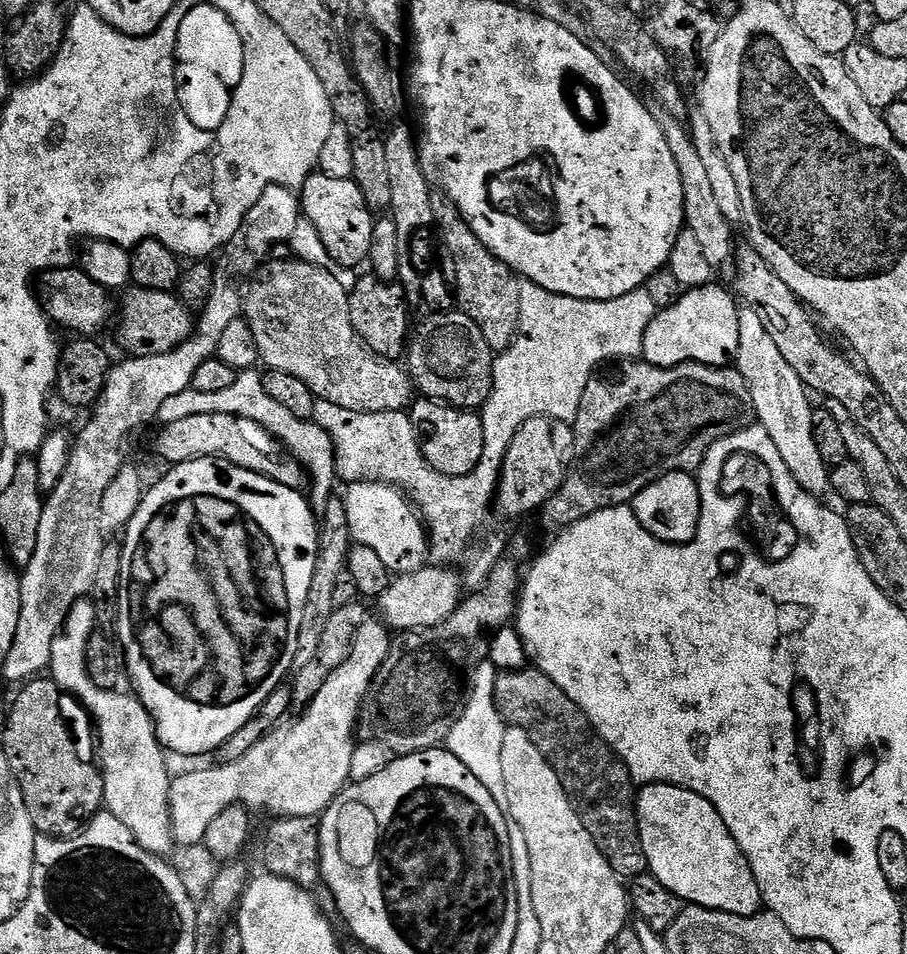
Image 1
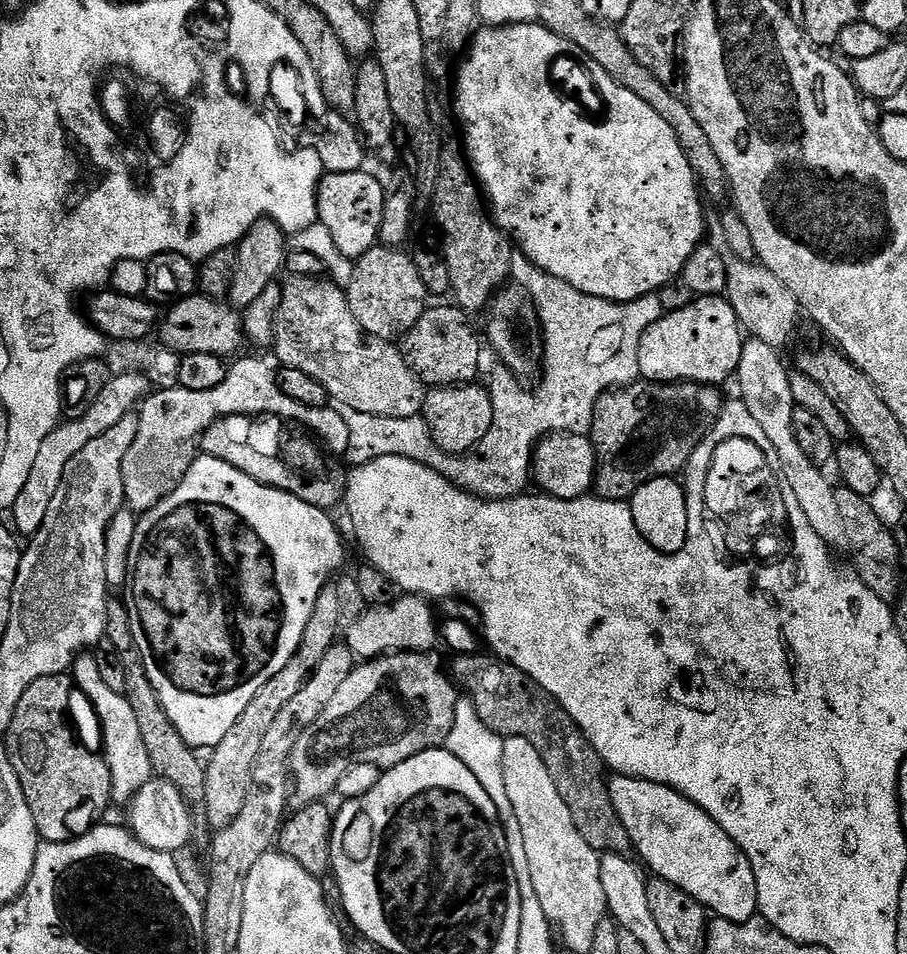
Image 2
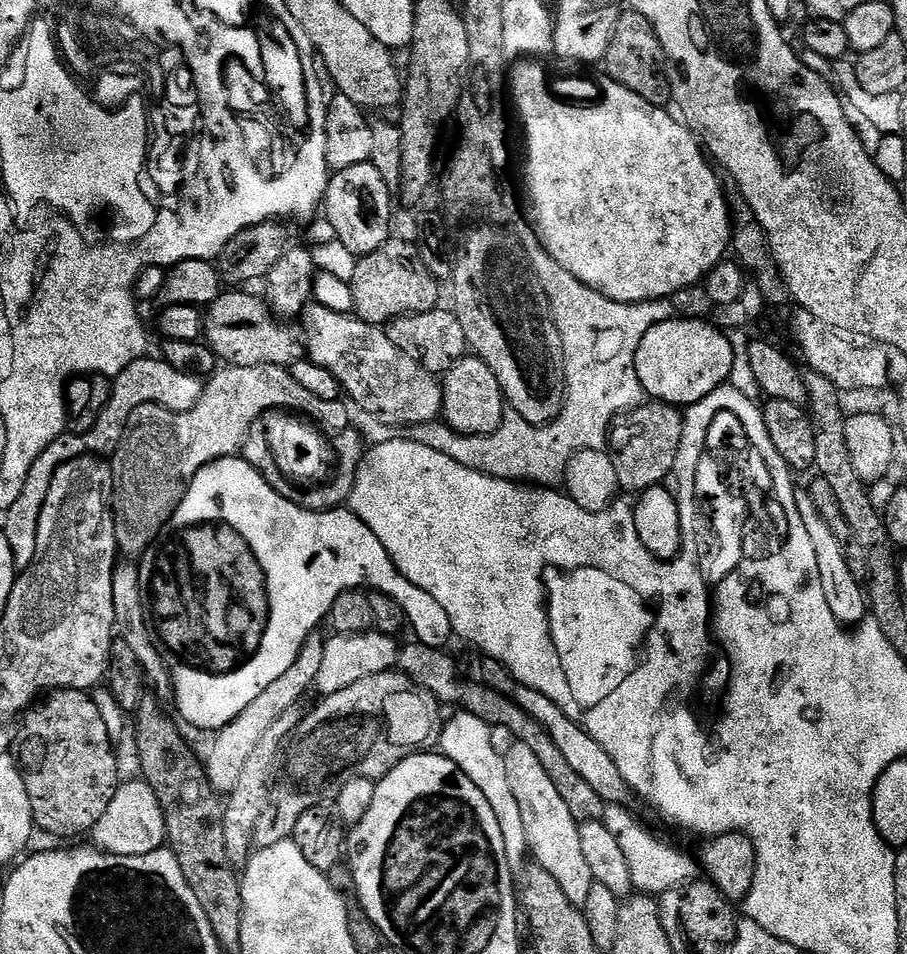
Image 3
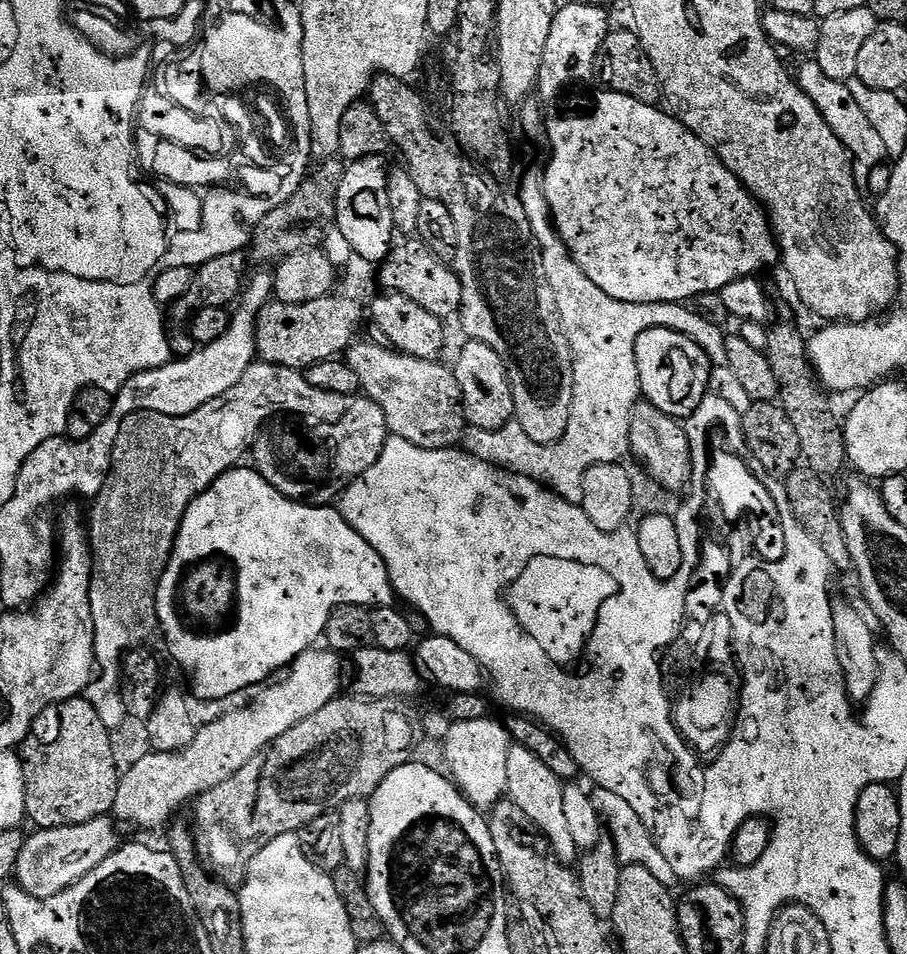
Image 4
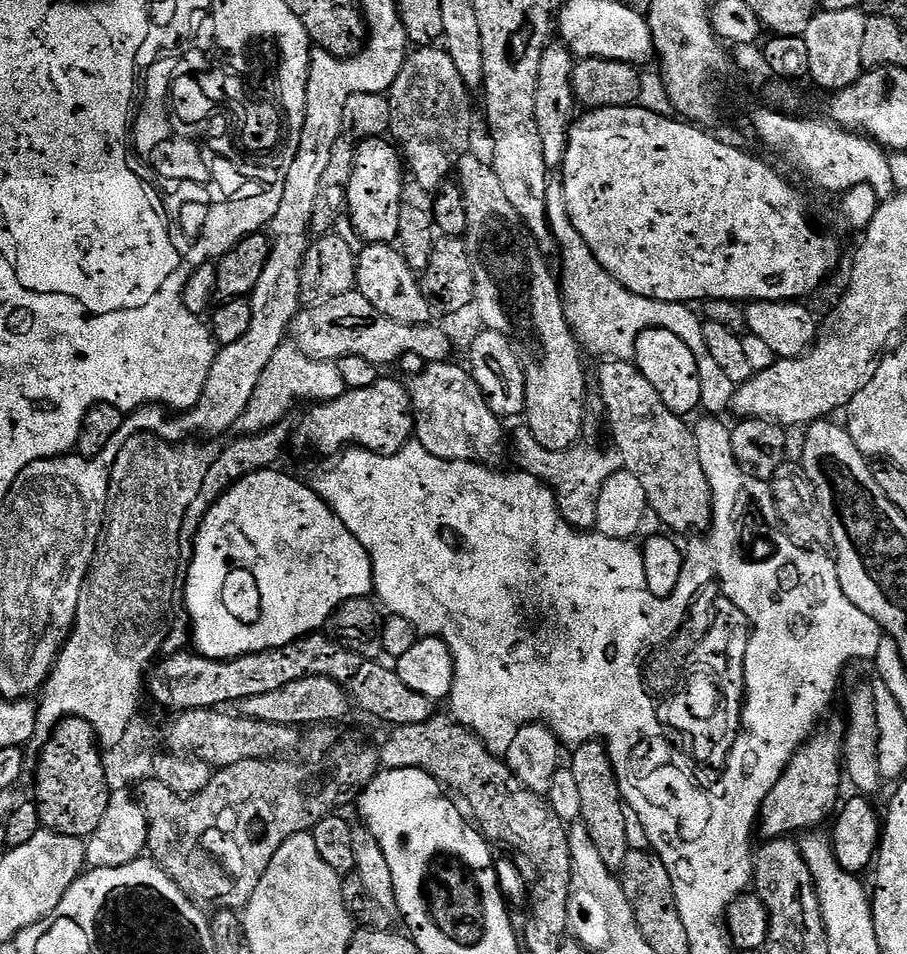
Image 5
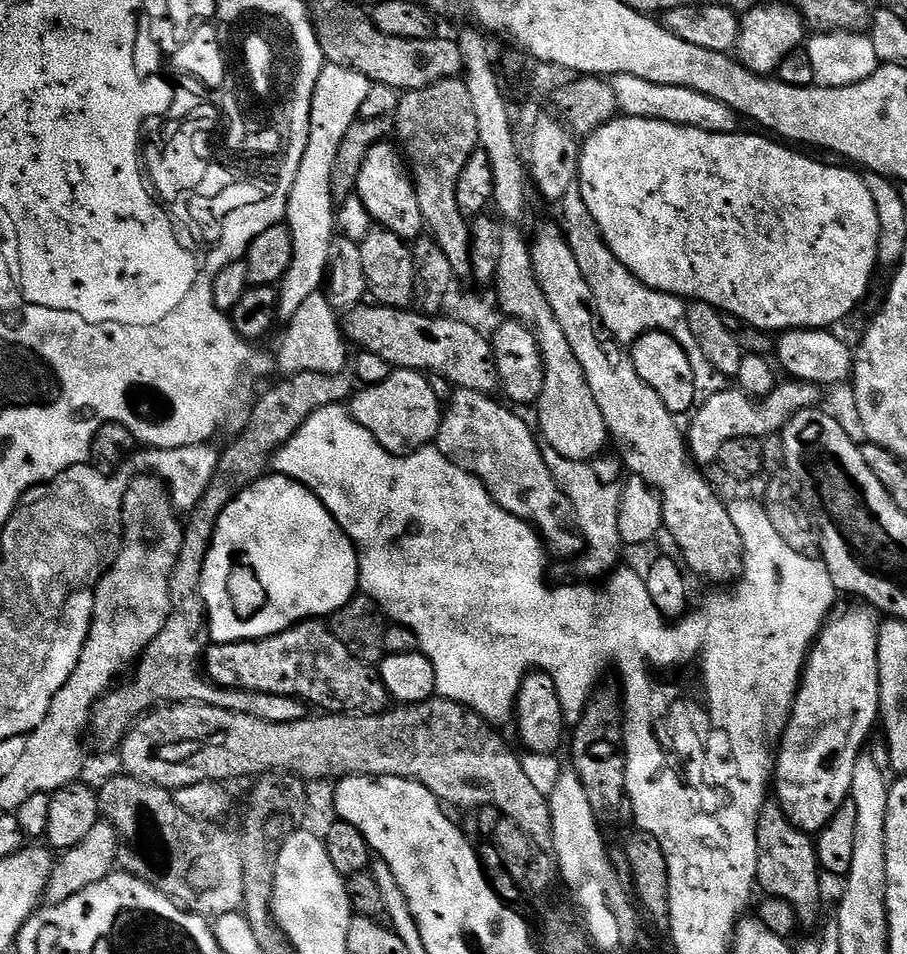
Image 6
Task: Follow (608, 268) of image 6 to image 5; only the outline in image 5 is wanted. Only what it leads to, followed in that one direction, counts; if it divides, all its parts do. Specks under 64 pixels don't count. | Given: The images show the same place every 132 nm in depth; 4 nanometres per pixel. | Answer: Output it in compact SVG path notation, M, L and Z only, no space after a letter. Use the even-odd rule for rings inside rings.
M549 183L548 189L546 190L546 214L548 215L548 225L556 239L558 257L560 256L558 283L564 298L564 313L568 315L568 324L571 326L572 333L575 334L576 342L580 345L581 349L587 355L589 352L592 356L600 356L599 358L632 360L636 355L636 340L640 336L640 333L645 332L648 328L665 328L666 330L670 330L675 336L682 338L682 342L686 342L690 346L693 354L696 355L698 370L700 371L700 383L702 385L703 411L708 411L708 414L716 418L723 417L725 415L723 412L725 411L727 413L732 407L732 399L734 398L738 385L730 382L730 378L726 378L726 374L718 366L718 362L714 362L714 358L710 355L710 349L706 346L704 324L702 323L701 317L697 313L696 317L691 312L691 307L688 304L671 304L670 302L662 302L661 300L642 298L638 294L626 290L626 286L619 284L600 265L598 258L594 258L590 246L586 246L586 238L582 238L582 234L578 234L578 230L574 228L574 222L566 210L563 183Z

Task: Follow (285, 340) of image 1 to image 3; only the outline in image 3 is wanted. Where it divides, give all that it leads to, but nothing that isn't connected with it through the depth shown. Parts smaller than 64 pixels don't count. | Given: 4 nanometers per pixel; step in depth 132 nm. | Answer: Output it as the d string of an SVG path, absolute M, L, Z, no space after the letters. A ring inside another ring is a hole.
M315 302L304 309L298 324L302 329L302 343L307 359L313 360L318 366L326 366L326 370L330 370L330 374L338 378L343 395L351 403L357 404L363 412L374 414L374 418L391 424L396 430L430 424L441 419L444 410L444 390L441 381L418 362L414 362L414 358L398 350L398 346L390 342L383 327L367 324L352 314L335 313L334 310L328 310L326 306Z

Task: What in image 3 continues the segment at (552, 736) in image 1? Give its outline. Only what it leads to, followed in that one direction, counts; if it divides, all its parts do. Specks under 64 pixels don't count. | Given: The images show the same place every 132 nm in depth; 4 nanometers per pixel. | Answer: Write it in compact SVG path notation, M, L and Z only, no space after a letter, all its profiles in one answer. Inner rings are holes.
M419 642L404 644L400 650L400 659L398 661L399 671L411 678L429 697L437 696L444 704L460 704L463 711L469 712L482 719L493 729L505 728L508 732L516 735L515 739L519 743L530 746L534 754L538 754L538 762L542 762L542 770L550 774L550 782L554 782L554 787L558 794L566 801L566 807L570 809L570 814L580 823L585 824L591 820L603 820L604 809L606 807L604 800L582 778L582 774L576 773L568 763L566 758L558 751L558 746L550 738L548 729L543 724L534 722L526 710L517 706L509 696L498 694L492 688L486 688L482 684L473 682L471 679L460 677L460 672L456 669L456 664L447 655L449 654L442 648L431 648Z

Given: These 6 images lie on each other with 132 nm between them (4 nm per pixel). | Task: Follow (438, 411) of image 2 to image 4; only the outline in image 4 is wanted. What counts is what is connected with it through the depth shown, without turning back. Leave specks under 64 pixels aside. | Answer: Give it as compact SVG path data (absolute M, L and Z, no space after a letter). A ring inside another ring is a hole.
M465 339L460 348L460 357L454 363L454 371L458 378L458 386L464 399L464 419L472 428L481 428L487 432L498 430L502 426L513 423L514 394L510 390L508 371L498 358L498 354L486 346L486 342Z

